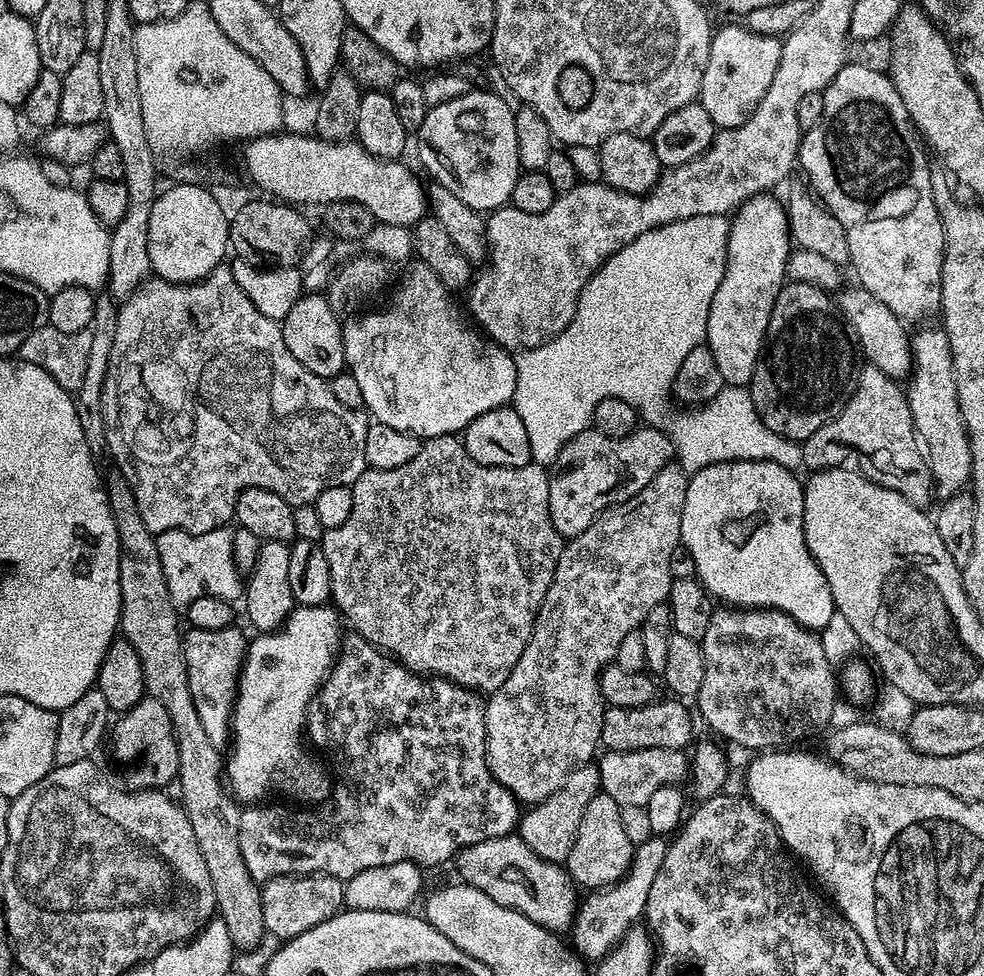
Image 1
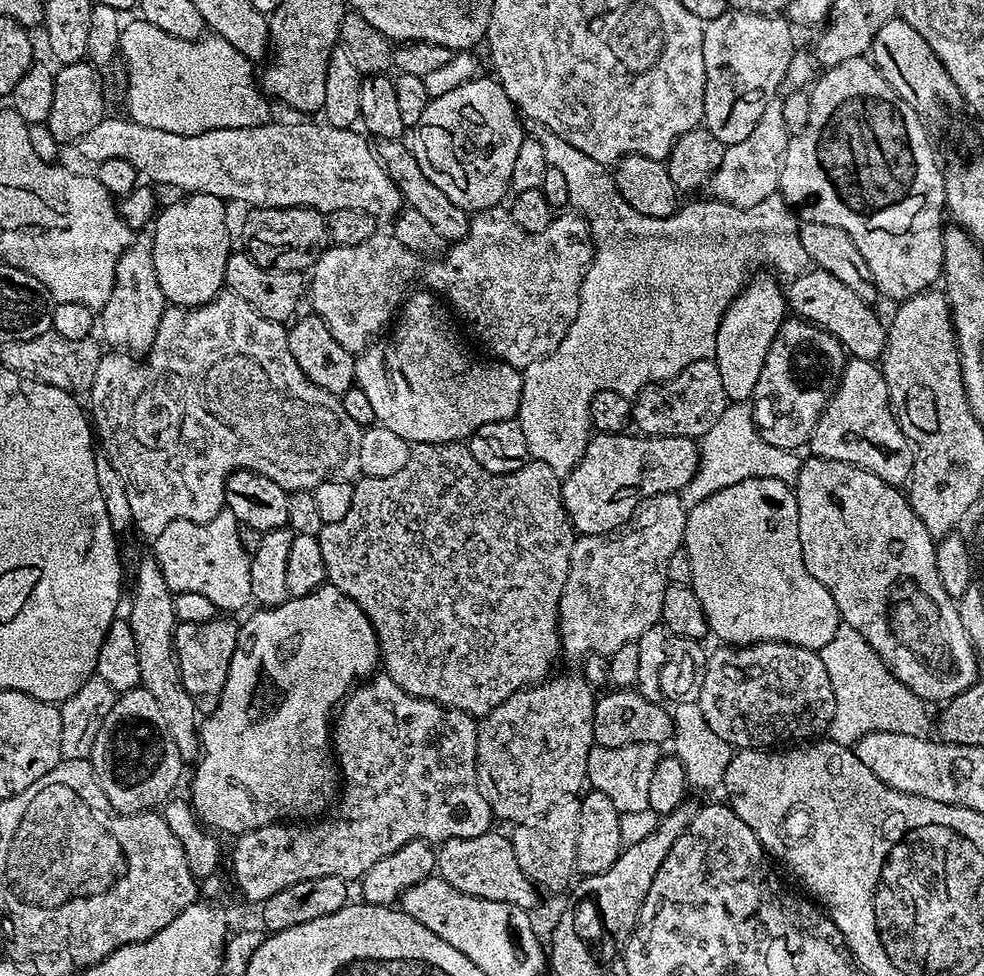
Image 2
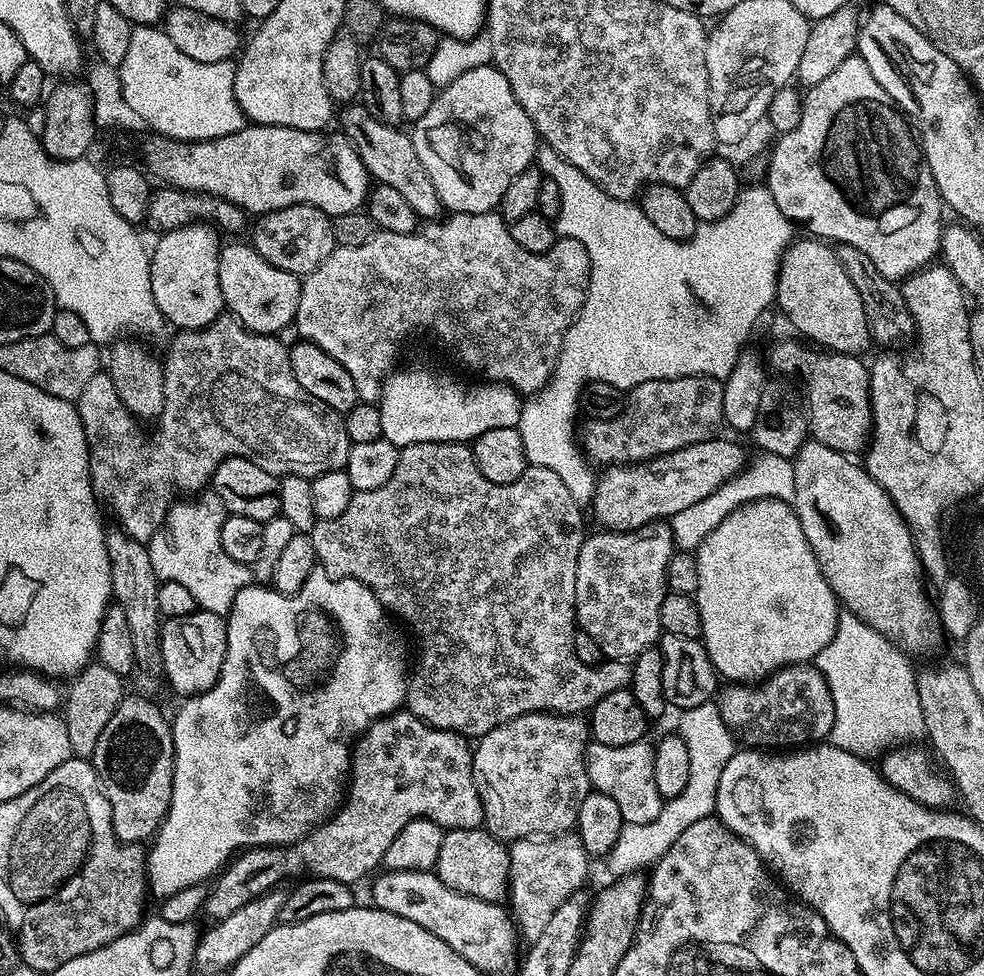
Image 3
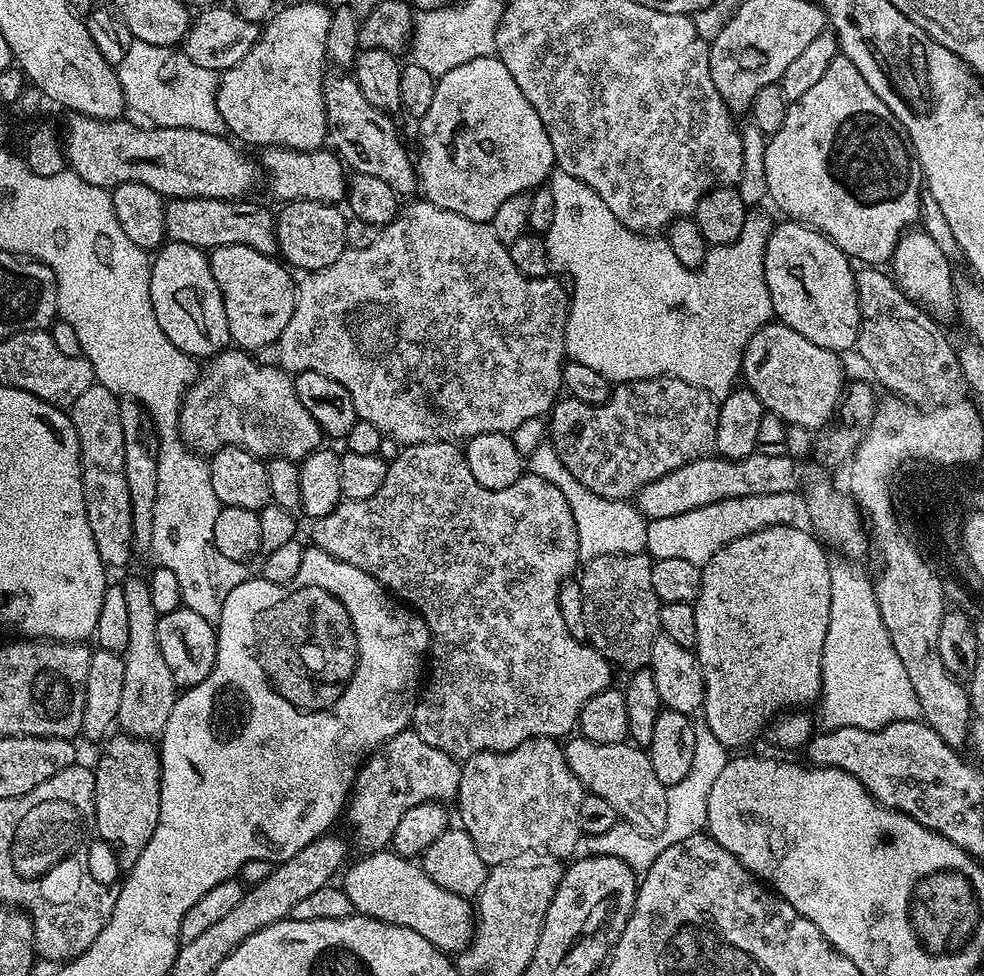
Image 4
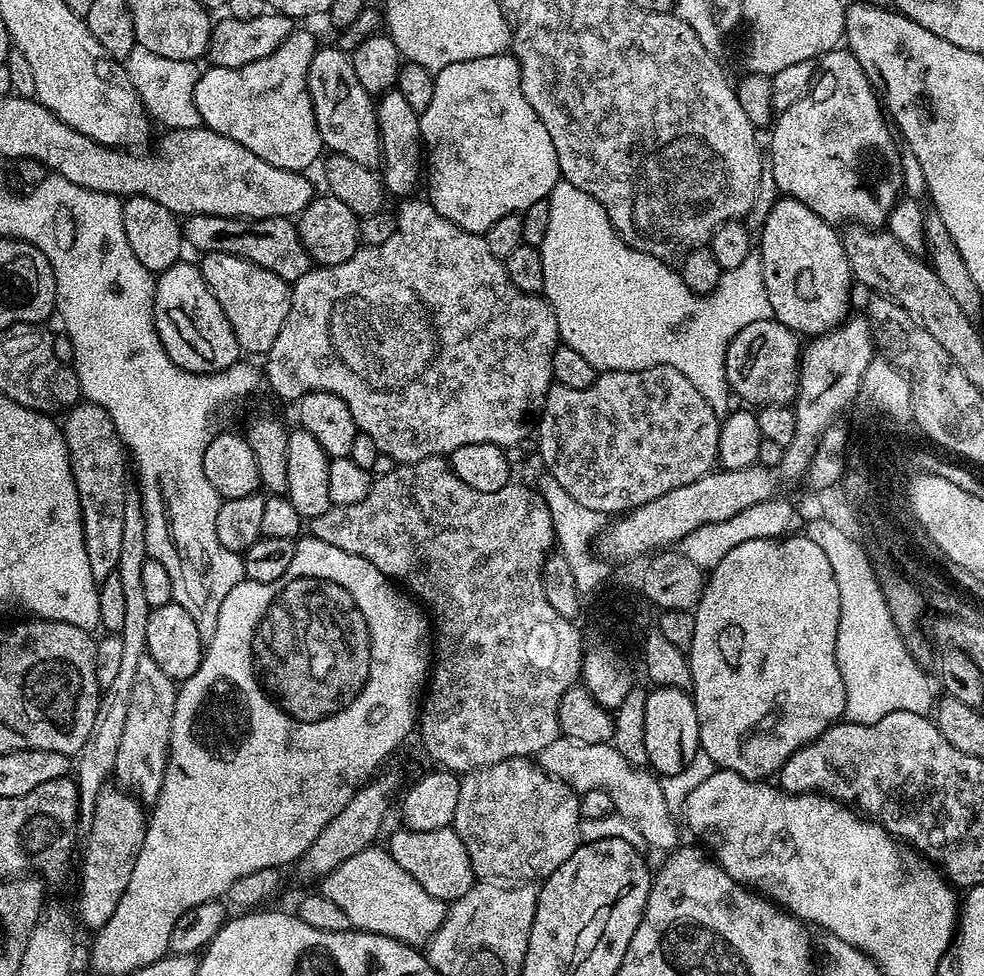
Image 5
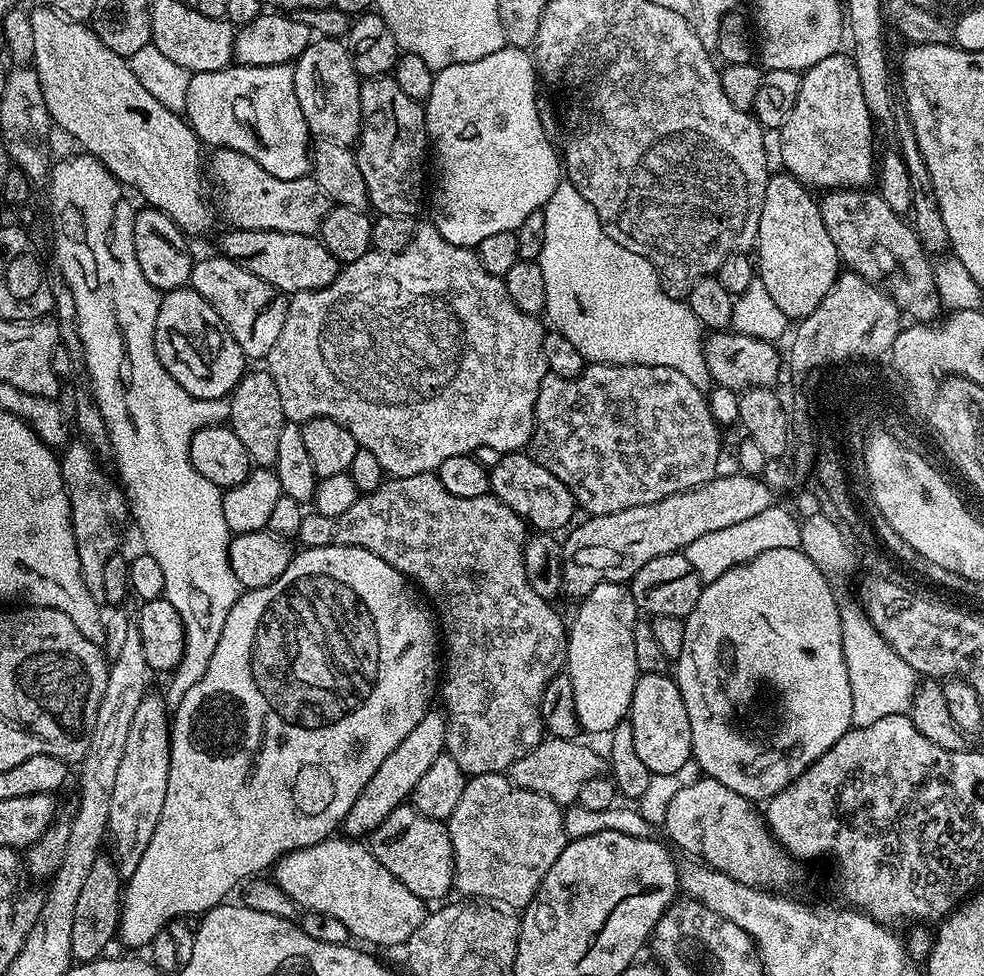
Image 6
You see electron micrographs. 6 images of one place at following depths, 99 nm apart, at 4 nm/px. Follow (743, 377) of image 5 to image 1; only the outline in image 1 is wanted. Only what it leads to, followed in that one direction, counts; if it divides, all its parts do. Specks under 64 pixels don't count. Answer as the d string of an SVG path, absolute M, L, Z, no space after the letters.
M865 363L860 370L856 393L826 426L803 441L804 468L855 466L866 479L902 494L914 506L927 509L934 500L932 471L910 414L905 389L881 368Z

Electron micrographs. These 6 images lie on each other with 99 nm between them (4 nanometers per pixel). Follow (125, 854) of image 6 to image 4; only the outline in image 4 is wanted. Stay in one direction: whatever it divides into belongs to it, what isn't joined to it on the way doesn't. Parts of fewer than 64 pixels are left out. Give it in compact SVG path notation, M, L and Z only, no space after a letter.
M132 576L123 581L122 587L126 594L126 607L130 622L130 642L126 642L124 651L124 665L126 666L126 679L122 682L122 706L118 706L118 724L127 735L142 736L145 738L159 738L164 733L164 727L170 718L170 710L174 710L174 702L178 689L174 682L174 674L170 674L170 666L166 666L166 658L162 658L162 646L158 646L158 622L160 615L154 610L150 602L150 586L147 579Z

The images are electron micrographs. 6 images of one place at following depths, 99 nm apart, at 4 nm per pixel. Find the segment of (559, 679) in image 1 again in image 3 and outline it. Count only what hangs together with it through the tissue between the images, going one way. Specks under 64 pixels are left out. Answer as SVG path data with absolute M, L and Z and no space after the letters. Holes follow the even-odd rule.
M657 522L635 528L632 532L600 530L597 536L585 535L584 545L578 554L578 566L570 591L576 595L576 620L579 631L590 634L598 642L605 657L628 660L653 647L662 635L660 615L662 598L668 595L666 566L674 551L672 530L667 523ZM527 712L500 724L479 737L472 748L472 785L484 807L483 827L501 842L529 838L555 838L575 829L578 806L590 791L584 754L590 743L590 728L579 715L562 716L550 712Z

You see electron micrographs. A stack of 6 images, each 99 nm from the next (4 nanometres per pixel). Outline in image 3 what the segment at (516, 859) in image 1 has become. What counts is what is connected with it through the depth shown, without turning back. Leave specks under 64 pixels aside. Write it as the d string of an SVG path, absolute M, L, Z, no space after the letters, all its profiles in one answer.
M483 827L453 828L445 831L434 869L446 886L467 896L500 902L508 894L508 848Z

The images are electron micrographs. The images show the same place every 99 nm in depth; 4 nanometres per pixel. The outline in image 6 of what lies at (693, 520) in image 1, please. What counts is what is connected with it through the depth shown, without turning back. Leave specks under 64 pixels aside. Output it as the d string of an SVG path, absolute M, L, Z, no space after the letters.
M799 548L790 550L766 550L745 564L734 566L722 574L722 578L709 580L701 587L698 606L684 620L686 642L682 642L682 654L674 661L674 679L686 702L686 714L690 718L692 759L698 762L701 773L707 779L730 786L734 794L753 802L767 802L786 786L795 782L842 734L852 727L852 699L850 698L850 674L846 674L846 658L842 650L842 622L837 593L832 593L833 581L812 559Z

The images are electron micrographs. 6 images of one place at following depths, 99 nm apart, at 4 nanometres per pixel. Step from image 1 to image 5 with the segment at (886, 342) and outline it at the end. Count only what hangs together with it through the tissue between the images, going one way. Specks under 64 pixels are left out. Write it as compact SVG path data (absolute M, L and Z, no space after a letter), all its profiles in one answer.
M780 198L769 210L760 236L758 232L758 255L762 262L762 274L766 282L766 294L770 298L772 316L778 323L786 325L791 332L804 338L821 336L844 323L849 315L848 295L854 289L854 277L844 253L841 233L833 225L818 218L818 214L814 214L814 210L810 210L802 202Z

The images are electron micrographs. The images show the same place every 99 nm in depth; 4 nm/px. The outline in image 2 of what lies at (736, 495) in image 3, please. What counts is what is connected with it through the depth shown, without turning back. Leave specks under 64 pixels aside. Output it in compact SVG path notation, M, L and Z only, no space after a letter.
M744 402L729 403L727 410L714 422L712 429L705 436L699 437L700 469L694 478L682 490L685 505L691 506L710 498L718 490L726 486L734 486L734 482L742 482L746 478L778 478L782 482L795 485L800 473L801 457L793 449L770 446L766 438L758 430L752 417L751 407Z

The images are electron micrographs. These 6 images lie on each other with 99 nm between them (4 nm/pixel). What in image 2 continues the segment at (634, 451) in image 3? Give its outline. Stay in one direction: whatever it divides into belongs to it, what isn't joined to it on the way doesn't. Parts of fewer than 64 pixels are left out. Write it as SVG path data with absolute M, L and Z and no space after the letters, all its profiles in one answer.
M697 358L676 376L648 384L636 393L632 406L632 424L637 433L646 436L690 436L699 438L705 436L712 429L714 422L718 422L718 418L722 418L722 414L727 410L729 403L726 389L722 386L722 374L718 374L715 359Z

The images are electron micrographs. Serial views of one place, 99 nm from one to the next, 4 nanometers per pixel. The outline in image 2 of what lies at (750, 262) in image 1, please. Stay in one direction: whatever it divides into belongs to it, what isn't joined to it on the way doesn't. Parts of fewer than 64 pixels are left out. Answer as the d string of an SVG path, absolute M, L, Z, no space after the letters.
M753 275L739 296L732 299L718 326L714 347L718 374L722 374L722 386L729 401L751 401L754 386L758 386L758 374L762 374L762 362L766 362L766 354L770 354L770 342L774 342L774 334L778 334L785 319L785 293L768 276Z

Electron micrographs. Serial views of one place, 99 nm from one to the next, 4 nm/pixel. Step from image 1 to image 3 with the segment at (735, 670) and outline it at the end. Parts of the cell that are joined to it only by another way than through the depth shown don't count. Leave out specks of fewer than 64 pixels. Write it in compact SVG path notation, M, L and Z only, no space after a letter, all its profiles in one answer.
M794 664L788 665L785 668L780 668L779 671L772 673L767 679L757 683L755 685L727 685L728 687L725 691L724 689L719 693L717 704L719 706L720 717L726 722L729 729L731 729L734 736L739 741L744 741L747 747L757 748L760 750L770 750L775 748L774 746L782 746L781 748L792 748L795 746L804 746L811 742L820 742L827 739L831 733L834 724L834 702L830 695L829 684L825 680L825 676L822 675L820 669L812 664Z

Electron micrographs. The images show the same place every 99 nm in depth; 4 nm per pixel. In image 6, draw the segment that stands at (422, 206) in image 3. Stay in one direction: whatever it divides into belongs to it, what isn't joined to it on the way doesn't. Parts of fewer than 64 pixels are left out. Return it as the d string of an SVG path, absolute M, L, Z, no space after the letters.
M316 38L294 62L294 94L298 94L298 106L302 106L302 114L308 123L309 133L313 137L329 140L335 144L355 145L360 138L362 122L362 102L360 101L361 77L356 73L352 61L352 53L343 39Z

